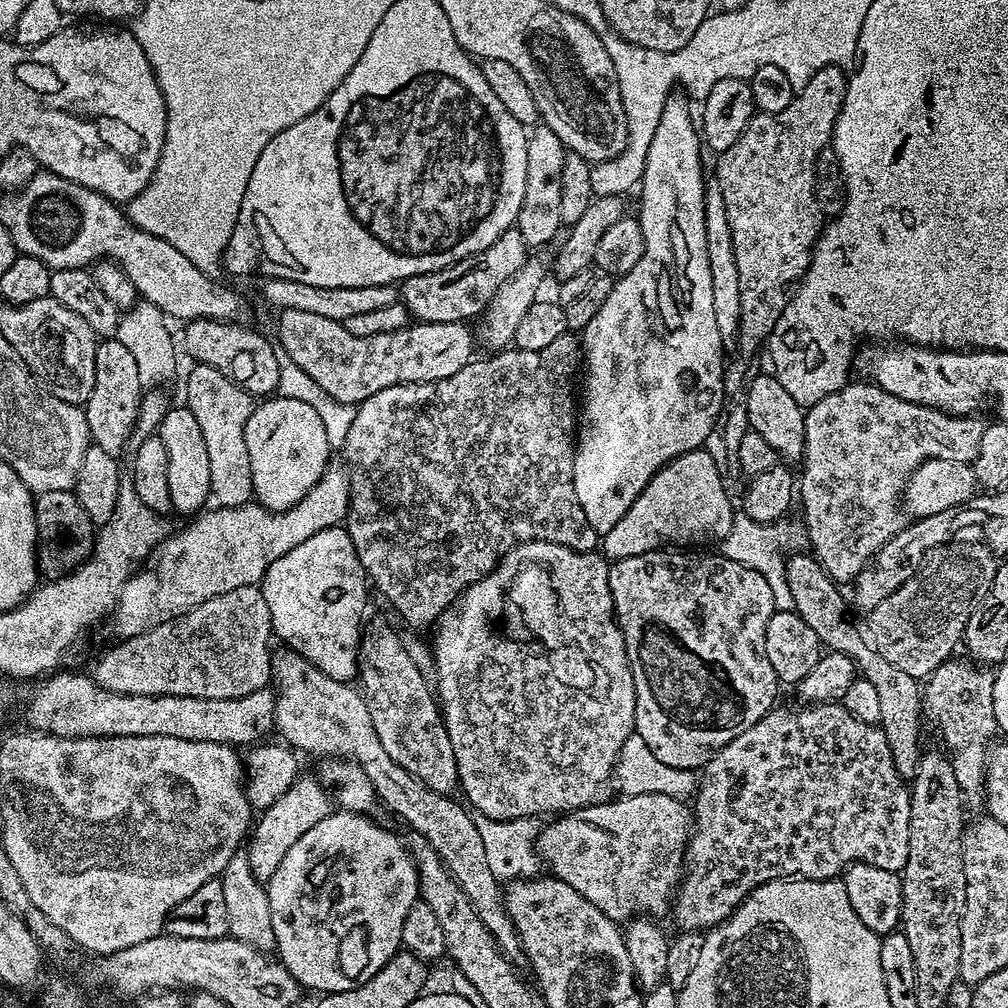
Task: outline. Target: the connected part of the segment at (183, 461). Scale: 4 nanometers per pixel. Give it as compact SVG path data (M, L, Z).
M187 406L169 407L160 423L158 435L161 442L166 445L166 455L170 457L170 502L173 509L177 513L179 511L199 513L205 507L203 504L209 503L212 487L210 454L206 454L206 438L202 438L198 418L194 418L194 414Z

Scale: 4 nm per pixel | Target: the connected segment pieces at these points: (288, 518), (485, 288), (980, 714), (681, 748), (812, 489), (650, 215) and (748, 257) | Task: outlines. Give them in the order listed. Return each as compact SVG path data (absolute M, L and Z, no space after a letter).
M332 462L324 471L320 483L313 486L300 504L285 512L270 512L253 502L237 508L216 506L213 507L213 512L205 511L197 515L193 519L197 519L193 524L186 525L181 532L173 531L168 539L160 543L160 547L154 553L156 572L152 568L145 567L134 573L126 582L126 586L122 586L122 594L110 617L110 623L116 627L117 637L120 640L129 640L141 636L152 628L157 628L159 624L165 624L167 620L176 620L179 616L185 616L190 610L202 606L202 602L210 602L210 598L218 598L230 590L238 590L238 586L259 585L266 570L278 558L282 558L282 554L294 550L294 546L306 542L306 538L310 538L318 530L337 527L348 515L349 502L350 482L347 467L340 465L339 468L336 462Z
M515 226L507 228L493 244L478 254L430 274L406 278L399 285L399 299L407 308L409 317L426 324L471 321L471 316L479 317L500 287L522 270L529 255L529 246L520 231Z
M971 659L948 660L927 677L922 688L922 712L925 717L936 720L940 727L943 747L954 766L961 792L969 797L981 795L986 784L986 757L992 739L997 739L998 729L994 718L994 676L987 667Z
M657 550L638 554L615 561L609 567L608 573L616 622L624 635L628 659L638 662L632 670L636 687L635 735L640 736L642 742L650 746L650 750L654 750L654 758L658 758L658 762L666 762L666 766L675 768L703 769L719 748L725 748L731 740L738 738L738 734L750 730L750 726L754 726L767 712L772 711L777 703L778 681L774 674L774 666L770 666L770 658L766 658L766 622L770 622L770 618L777 611L770 585L749 566L739 565L721 554L711 556L708 550Z
M849 382L840 391L826 394L826 398L811 405L804 414L804 454L800 472L798 468L798 504L804 507L802 528L807 543L812 543L815 558L837 582L855 581L866 560L906 527L906 512L902 507L904 487L909 476L923 463L920 456L924 456L924 452L936 452L936 448L932 448L932 436L928 436L924 444L908 444L906 414L912 405L883 392L874 382L867 383Z
M673 94L668 97L666 106L662 106L662 118L658 118L658 128L654 130L654 138L650 141L650 150L646 150L646 166L638 185L638 193L640 192L638 219L644 239L642 258L638 258L634 270L630 270L613 283L606 302L602 303L601 309L582 331L582 364L586 372L588 368L588 377L585 380L583 377L582 380L582 407L578 412L578 435L574 454L574 494L578 494L578 506L582 506L582 514L586 514L586 522L590 522L590 526L598 534L610 531L617 524L618 518L622 518L622 514L630 510L638 494L646 490L650 478L654 478L658 469L682 454L703 449L708 444L706 442L712 427L715 424L717 427L726 408L725 345L720 339L718 322L714 322L714 293L710 287L710 261L706 258L706 218L704 217L706 179L704 180L704 164L700 161L702 137L698 131L697 121L694 119L694 112L688 109L688 104L690 105L690 100L687 95Z
M826 66L818 70L818 74L810 77L799 89L786 110L757 111L746 130L742 130L738 142L734 142L730 150L719 153L714 183L722 190L726 218L730 218L730 235L734 238L738 290L742 298L734 347L744 360L750 359L759 348L761 351L767 345L768 335L774 330L782 310L786 310L796 285L804 279L812 261L812 252L822 231L820 204L816 201L816 159L823 148L825 151L829 147L847 85L845 69Z

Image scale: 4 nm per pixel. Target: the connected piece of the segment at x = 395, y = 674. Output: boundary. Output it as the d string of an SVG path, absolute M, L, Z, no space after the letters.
M384 620L367 621L360 638L360 659L358 661L358 684L362 689L364 698L368 702L370 720L378 730L378 740L386 749L386 754L398 762L418 782L422 782L431 792L452 794L457 791L460 783L458 766L454 758L454 746L450 742L450 734L444 725L444 717L440 711L437 697L430 687L430 680L420 673L418 665L412 661L410 653L404 649L400 636Z

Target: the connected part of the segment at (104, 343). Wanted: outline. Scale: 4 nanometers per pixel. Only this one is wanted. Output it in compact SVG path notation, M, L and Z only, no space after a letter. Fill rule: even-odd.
M104 338L96 345L96 382L88 403L83 405L86 422L95 447L106 450L106 454L117 458L134 440L136 419L140 414L142 385L138 378L138 365L122 342L114 338Z

